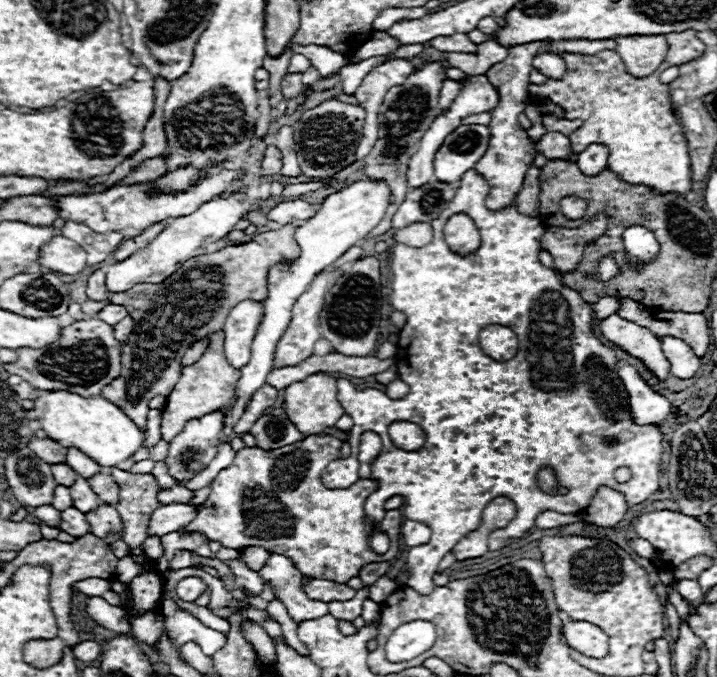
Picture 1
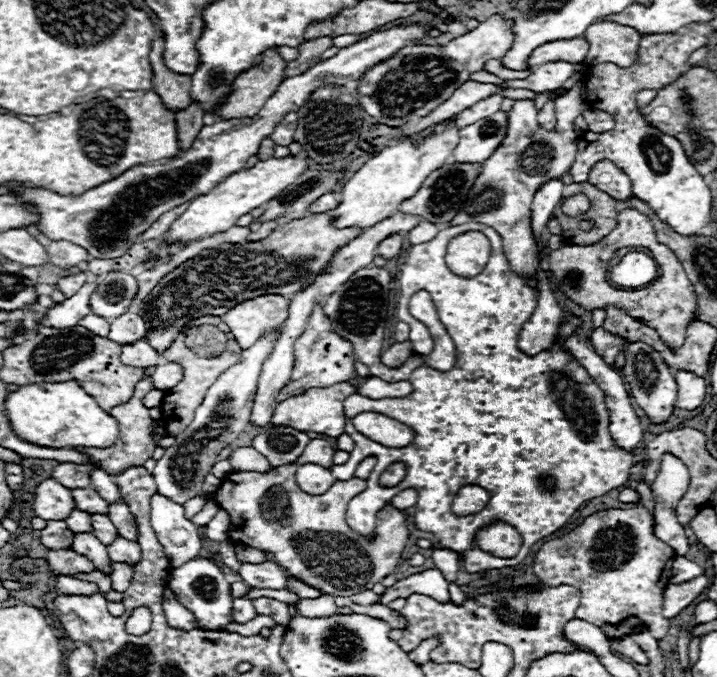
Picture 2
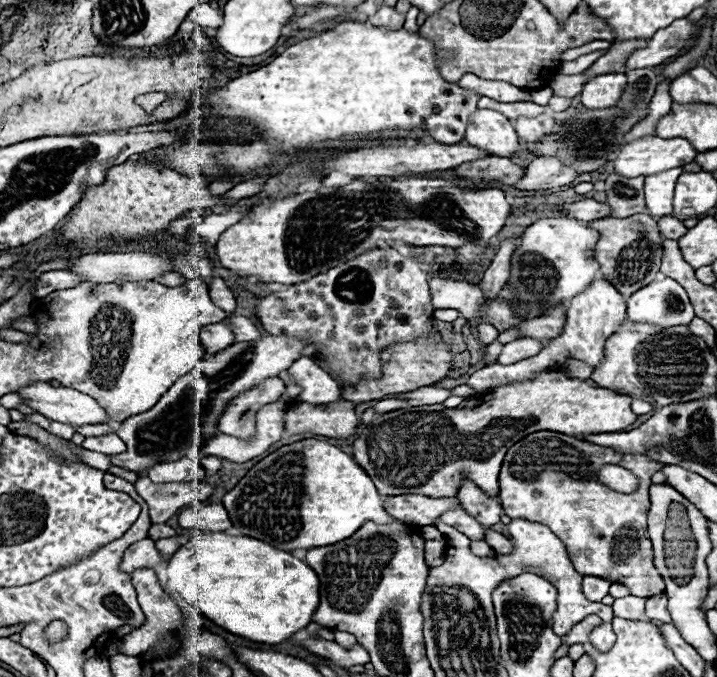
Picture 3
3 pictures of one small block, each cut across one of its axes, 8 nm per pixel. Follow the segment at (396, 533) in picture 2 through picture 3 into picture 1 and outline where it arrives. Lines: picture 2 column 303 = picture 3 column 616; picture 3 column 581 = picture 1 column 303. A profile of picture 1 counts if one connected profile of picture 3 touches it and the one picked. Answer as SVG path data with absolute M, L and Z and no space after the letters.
M312 434L312 436L306 436L304 440L300 440L300 444L288 444L288 448L276 448L276 450L272 450L272 452L264 452L262 448L256 448L256 446L244 446L244 448L236 454L234 462L232 462L228 468L220 470L218 476L210 482L210 496L208 496L208 500L206 500L204 504L200 504L200 506L196 508L196 518L194 518L188 526L178 528L176 532L178 532L178 534L202 534L208 542L220 542L224 548L232 548L232 550L244 550L244 548L248 548L248 546L262 546L262 548L266 548L268 552L278 552L278 554L284 554L284 556L292 558L294 564L296 564L296 568L298 568L302 574L306 574L306 576L328 578L328 580L346 584L352 576L358 576L358 570L360 570L364 564L368 564L368 562L388 562L388 560L392 560L392 558L398 554L398 546L400 546L400 526L402 526L404 518L402 518L402 512L400 512L400 510L390 510L390 512L380 520L380 530L386 532L388 538L390 538L390 548L388 548L388 552L386 552L386 554L376 554L376 552L368 550L368 520L366 520L366 512L364 512L364 502L366 502L366 496L370 496L372 490L376 490L376 481L372 479L359 479L357 482L354 482L352 486L348 486L348 488L334 488L334 490L330 490L330 488L326 488L326 486L322 484L322 478L320 478L322 472L324 472L324 468L326 468L332 460L338 460L340 448L342 448L342 440L338 440L338 438L330 436L330 434Z

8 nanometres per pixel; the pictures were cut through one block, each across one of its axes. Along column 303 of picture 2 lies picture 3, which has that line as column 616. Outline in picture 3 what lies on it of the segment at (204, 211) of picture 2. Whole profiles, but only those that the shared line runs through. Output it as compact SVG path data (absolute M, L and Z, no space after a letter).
M642 138L620 148L614 160L614 172L626 178L652 176L694 162L696 150L684 138Z

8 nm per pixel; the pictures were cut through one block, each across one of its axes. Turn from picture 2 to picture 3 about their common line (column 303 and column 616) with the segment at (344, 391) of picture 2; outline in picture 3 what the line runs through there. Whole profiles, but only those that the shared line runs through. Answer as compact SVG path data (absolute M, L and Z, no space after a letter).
M560 370L542 372L524 384L494 388L488 394L470 410L432 404L380 414L370 426L360 430L354 440L354 458L372 476L382 496L456 496L464 476L480 484L488 496L496 496L504 454L524 436L540 430L568 436L616 432L636 420L636 414L630 410L632 398L592 386L584 380L568 378Z

